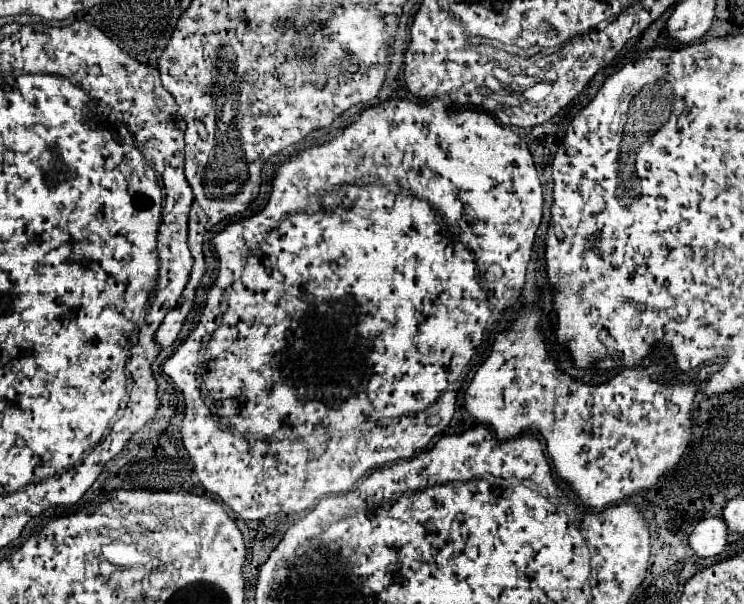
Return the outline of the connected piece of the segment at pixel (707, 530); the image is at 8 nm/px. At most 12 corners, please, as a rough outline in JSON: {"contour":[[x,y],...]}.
{"contour":[[709,517],[695,525],[689,545],[701,559],[725,551],[727,523]]}

